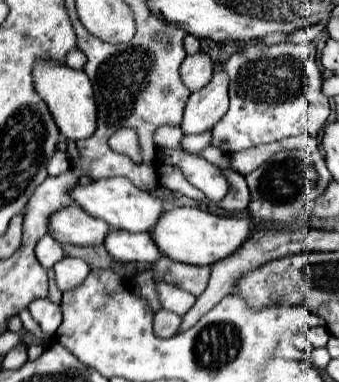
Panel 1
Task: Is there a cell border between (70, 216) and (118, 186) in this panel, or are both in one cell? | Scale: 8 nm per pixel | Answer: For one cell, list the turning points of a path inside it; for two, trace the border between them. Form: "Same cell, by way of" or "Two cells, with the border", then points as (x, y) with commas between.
Two cells, with the border (74, 202), (80, 205), (89, 215), (105, 221), (109, 227), (112, 227), (112, 230)

